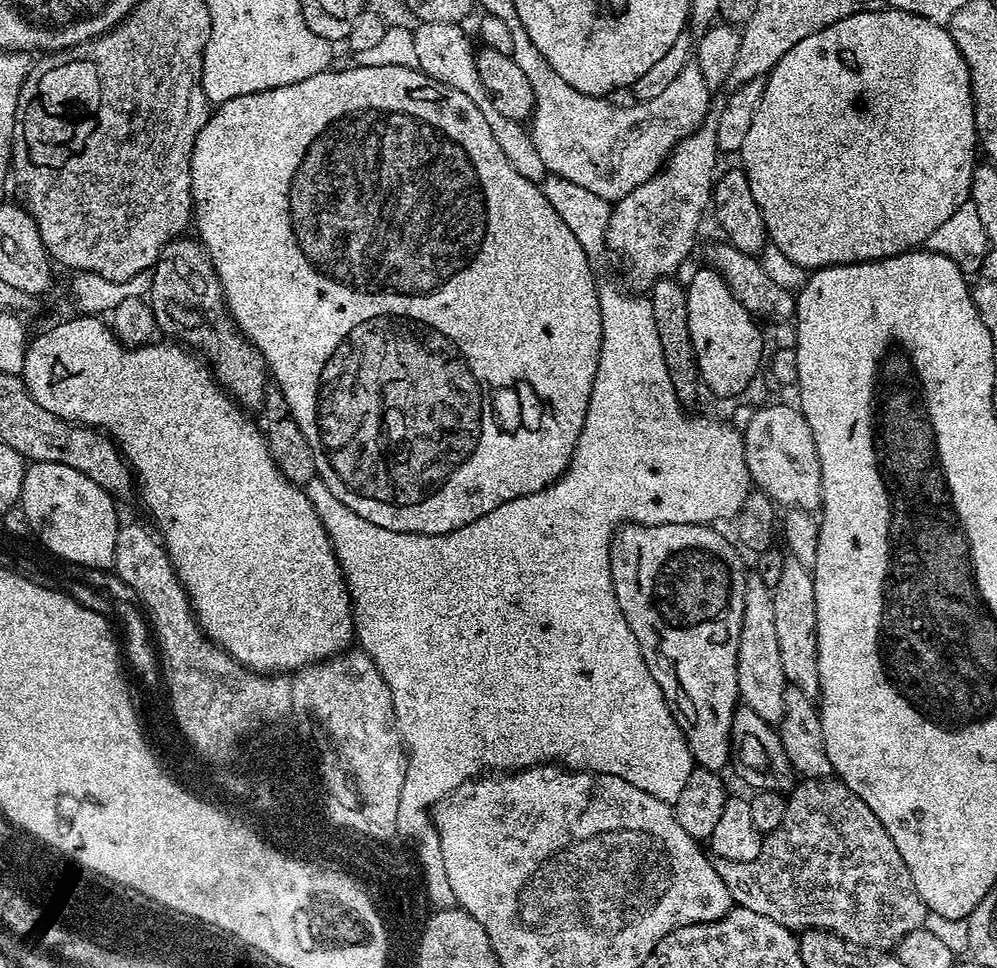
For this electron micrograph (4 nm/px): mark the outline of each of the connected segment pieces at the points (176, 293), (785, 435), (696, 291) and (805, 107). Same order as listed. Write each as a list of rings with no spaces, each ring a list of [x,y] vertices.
[[[177,238],[171,244],[167,244],[162,250],[162,254],[156,259],[155,268],[151,269],[152,296],[150,295],[150,303],[154,310],[156,327],[163,335],[164,332],[168,335],[165,337],[171,338],[181,345],[193,346],[192,344],[201,344],[204,347],[204,352],[202,351],[203,359],[208,367],[212,369],[217,385],[223,386],[228,395],[240,405],[241,409],[259,409],[264,402],[264,390],[266,387],[266,381],[264,381],[264,376],[266,380],[264,356],[249,340],[244,338],[236,323],[229,316],[220,279],[214,270],[212,259],[204,251],[203,244],[195,239],[192,239],[193,241],[188,239]]]
[[[768,404],[765,408],[760,408],[748,420],[748,425],[743,425],[742,435],[744,437],[744,461],[748,467],[748,474],[751,483],[755,485],[759,491],[764,492],[772,500],[776,506],[785,504],[785,509],[800,509],[804,512],[815,513],[820,506],[820,495],[822,494],[822,466],[818,462],[818,446],[814,446],[814,434],[810,430],[810,426],[806,422],[806,418],[801,414],[799,407],[788,404]]]
[[[711,266],[700,268],[692,276],[692,281],[687,281],[686,291],[688,293],[688,317],[690,318],[690,342],[694,342],[694,354],[698,362],[698,370],[700,378],[705,389],[708,388],[716,396],[740,396],[752,384],[752,379],[756,376],[756,371],[760,368],[760,359],[764,356],[764,336],[760,333],[761,325],[754,319],[752,313],[746,310],[746,306],[742,306],[742,302],[738,302],[738,298],[734,298],[734,294],[730,290],[730,286],[720,276],[719,272]]]
[[[882,8],[878,12],[859,12],[850,18],[842,18],[821,32],[810,34],[810,38],[802,38],[802,42],[782,54],[764,80],[764,93],[756,107],[754,122],[750,122],[750,131],[740,147],[738,159],[750,182],[750,194],[754,194],[754,202],[758,202],[762,210],[770,243],[778,246],[786,258],[798,262],[798,266],[815,270],[835,264],[861,264],[919,249],[928,236],[934,234],[934,230],[938,230],[954,210],[958,210],[958,206],[970,200],[972,171],[978,163],[978,145],[966,62],[945,25],[930,22],[913,12]]]

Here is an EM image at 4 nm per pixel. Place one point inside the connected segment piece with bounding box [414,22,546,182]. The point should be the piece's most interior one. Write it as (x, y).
(445, 53)

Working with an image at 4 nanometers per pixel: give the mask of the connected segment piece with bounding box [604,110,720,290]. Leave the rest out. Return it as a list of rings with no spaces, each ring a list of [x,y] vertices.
[[[709,111],[700,127],[676,145],[664,167],[651,180],[612,204],[610,222],[604,231],[605,249],[612,251],[632,271],[633,278],[644,290],[651,289],[657,280],[676,274],[680,263],[696,244],[700,219],[713,203],[712,189],[718,175],[716,131],[719,117],[719,111]]]

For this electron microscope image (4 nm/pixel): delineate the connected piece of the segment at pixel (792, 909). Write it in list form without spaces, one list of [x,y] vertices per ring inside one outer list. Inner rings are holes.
[[[835,778],[803,779],[787,795],[786,802],[787,806],[782,822],[778,824],[776,830],[765,835],[758,858],[754,858],[750,862],[734,862],[717,856],[712,860],[714,870],[720,875],[722,882],[726,884],[726,890],[730,890],[730,898],[735,907],[754,910],[754,914],[762,914],[784,928],[793,930],[819,928],[822,932],[830,932],[833,936],[839,936],[840,939],[847,940],[849,944],[859,946],[864,950],[869,950],[868,948],[876,948],[872,950],[895,949],[904,936],[916,928],[924,927],[926,909],[914,886],[914,878],[910,878],[910,870],[906,870],[906,862],[902,862],[902,854],[898,854],[898,846],[894,846],[890,834],[886,834],[882,822],[878,822],[878,818],[872,813],[870,806],[866,806],[866,802],[862,802],[852,790]]]

